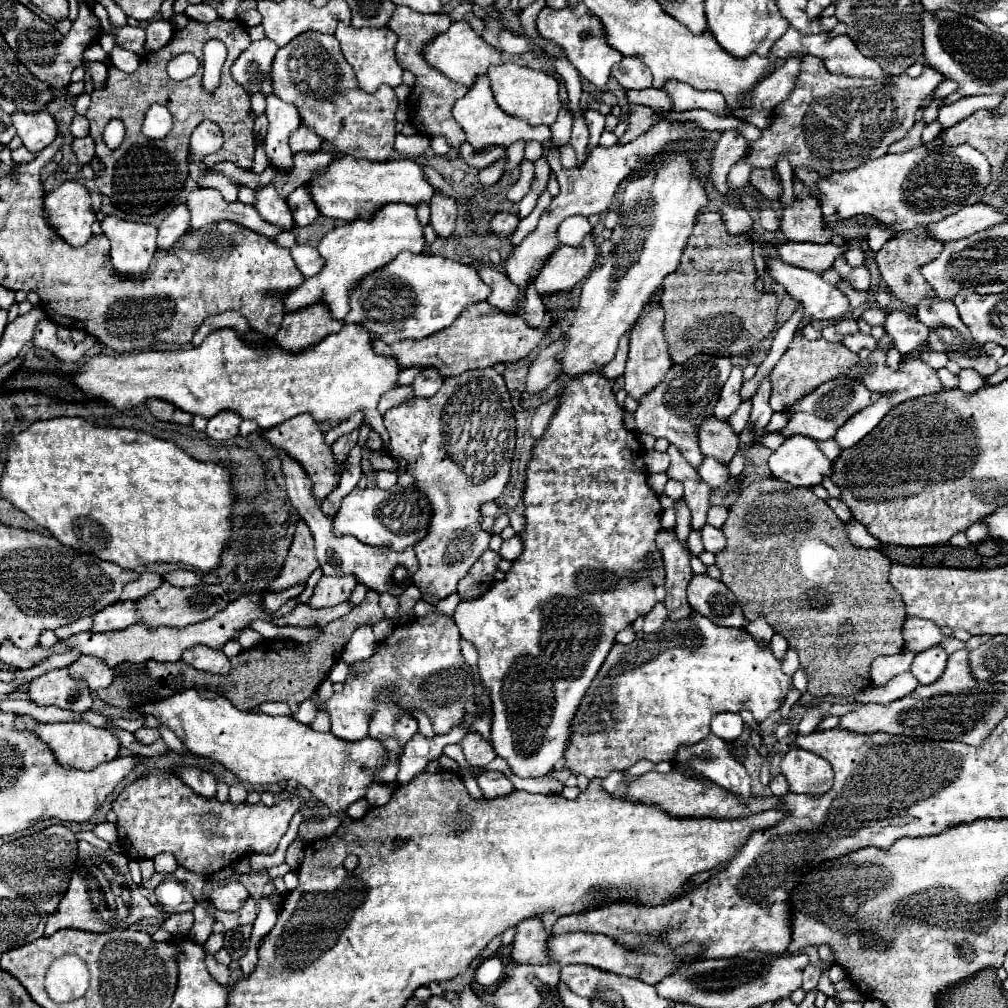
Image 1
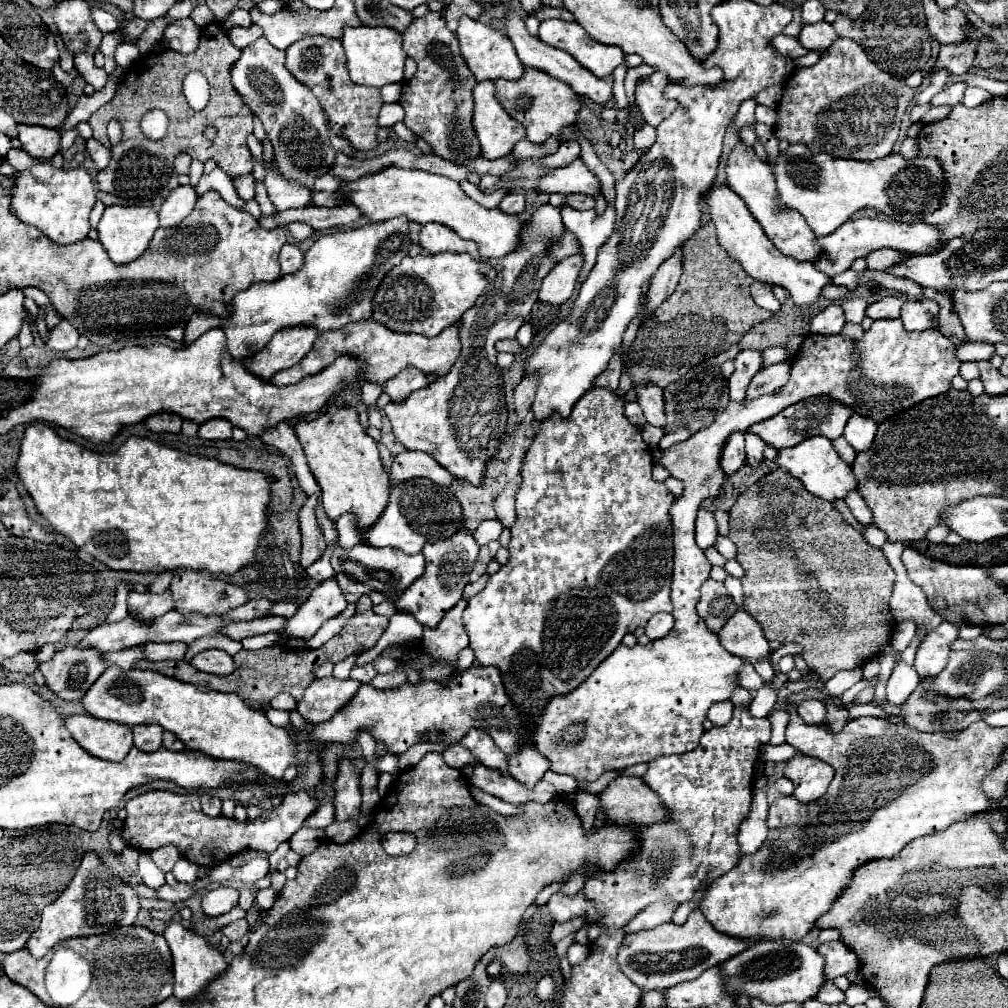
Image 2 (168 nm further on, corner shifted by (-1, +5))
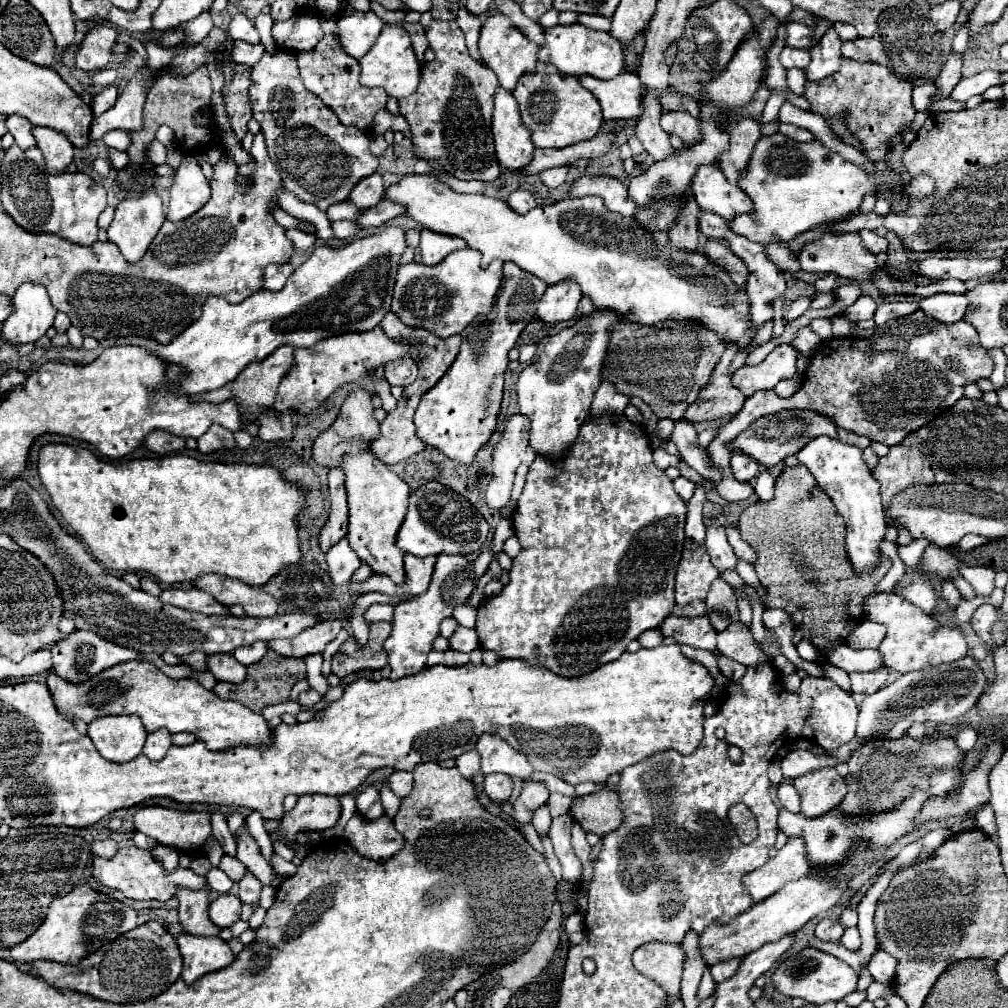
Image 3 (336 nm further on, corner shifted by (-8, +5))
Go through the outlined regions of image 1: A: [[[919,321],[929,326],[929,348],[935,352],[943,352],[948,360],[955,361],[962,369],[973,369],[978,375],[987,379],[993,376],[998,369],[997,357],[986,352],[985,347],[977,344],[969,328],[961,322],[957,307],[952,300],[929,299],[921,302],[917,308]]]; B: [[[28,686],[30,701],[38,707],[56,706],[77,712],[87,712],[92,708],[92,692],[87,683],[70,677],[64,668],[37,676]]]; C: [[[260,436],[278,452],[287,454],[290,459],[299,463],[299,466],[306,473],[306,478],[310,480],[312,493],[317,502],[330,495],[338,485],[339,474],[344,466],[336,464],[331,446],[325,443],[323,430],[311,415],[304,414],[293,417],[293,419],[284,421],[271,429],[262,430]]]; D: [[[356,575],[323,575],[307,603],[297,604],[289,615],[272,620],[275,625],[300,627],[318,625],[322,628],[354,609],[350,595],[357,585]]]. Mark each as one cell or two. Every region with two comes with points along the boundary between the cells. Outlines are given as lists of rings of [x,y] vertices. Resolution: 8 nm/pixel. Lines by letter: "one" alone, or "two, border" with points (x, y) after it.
A: one
B: one
C: one
D: two, border (349, 599), (320, 607), (312, 606), (307, 602)

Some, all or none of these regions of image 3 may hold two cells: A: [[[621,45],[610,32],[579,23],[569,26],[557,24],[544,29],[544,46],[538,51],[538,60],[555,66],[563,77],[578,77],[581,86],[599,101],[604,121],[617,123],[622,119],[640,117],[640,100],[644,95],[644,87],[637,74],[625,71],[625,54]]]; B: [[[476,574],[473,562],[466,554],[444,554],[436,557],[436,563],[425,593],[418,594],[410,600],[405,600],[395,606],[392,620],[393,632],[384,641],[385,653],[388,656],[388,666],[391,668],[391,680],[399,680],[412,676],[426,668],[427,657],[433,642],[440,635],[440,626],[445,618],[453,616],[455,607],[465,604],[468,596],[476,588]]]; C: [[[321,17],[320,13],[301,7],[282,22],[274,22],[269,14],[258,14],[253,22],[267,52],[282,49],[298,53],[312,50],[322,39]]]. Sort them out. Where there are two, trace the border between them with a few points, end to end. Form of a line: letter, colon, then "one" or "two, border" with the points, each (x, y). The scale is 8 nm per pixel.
A: two, border (624, 71), (609, 79), (600, 79), (589, 76), (586, 73), (578, 77)
B: one
C: two, border (274, 22), (271, 26), (271, 37), (278, 48)

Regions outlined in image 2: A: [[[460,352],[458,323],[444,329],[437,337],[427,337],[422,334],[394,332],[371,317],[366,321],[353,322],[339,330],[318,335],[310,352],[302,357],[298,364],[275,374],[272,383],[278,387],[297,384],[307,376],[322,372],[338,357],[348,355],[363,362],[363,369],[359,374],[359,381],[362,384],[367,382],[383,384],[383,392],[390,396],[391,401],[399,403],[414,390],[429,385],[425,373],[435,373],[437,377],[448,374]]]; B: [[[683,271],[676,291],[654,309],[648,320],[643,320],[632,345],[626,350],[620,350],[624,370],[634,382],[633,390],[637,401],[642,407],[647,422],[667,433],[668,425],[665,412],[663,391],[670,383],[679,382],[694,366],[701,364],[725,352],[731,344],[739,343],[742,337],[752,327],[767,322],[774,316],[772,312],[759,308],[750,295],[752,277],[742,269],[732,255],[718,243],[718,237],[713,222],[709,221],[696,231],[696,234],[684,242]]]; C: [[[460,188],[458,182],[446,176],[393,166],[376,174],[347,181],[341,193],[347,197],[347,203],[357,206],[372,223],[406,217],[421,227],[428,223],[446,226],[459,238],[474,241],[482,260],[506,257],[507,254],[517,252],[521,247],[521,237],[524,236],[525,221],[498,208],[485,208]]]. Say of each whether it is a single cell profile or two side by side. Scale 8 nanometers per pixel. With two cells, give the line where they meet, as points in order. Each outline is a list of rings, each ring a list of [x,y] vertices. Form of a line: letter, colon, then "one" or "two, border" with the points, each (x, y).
A: two, border (425, 372), (414, 365), (406, 365), (383, 385)
B: two, border (634, 387), (642, 386), (649, 382), (659, 387), (662, 391)
C: one

